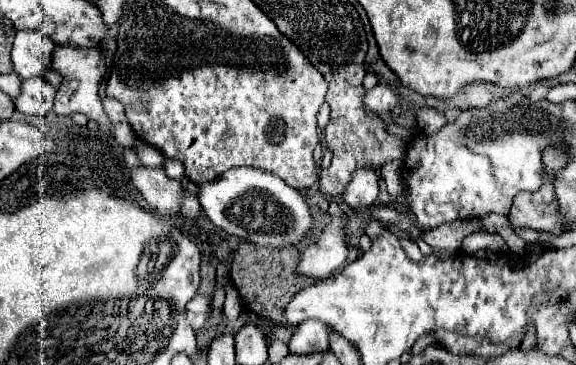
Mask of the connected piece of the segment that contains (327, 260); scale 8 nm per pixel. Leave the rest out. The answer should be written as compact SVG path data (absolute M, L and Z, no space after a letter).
M335 201L329 207L331 221L325 225L321 237L315 245L309 245L301 253L301 261L297 263L297 275L311 277L311 279L325 279L341 269L343 261L347 259L347 247L343 241L343 213Z

